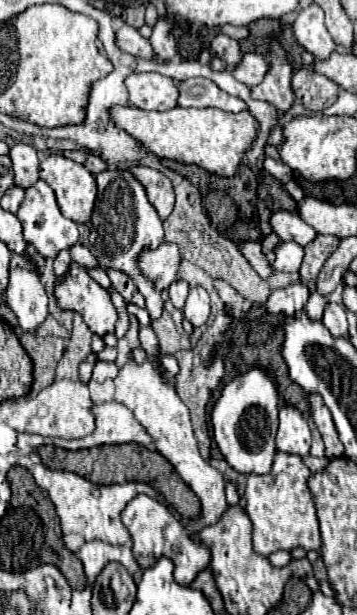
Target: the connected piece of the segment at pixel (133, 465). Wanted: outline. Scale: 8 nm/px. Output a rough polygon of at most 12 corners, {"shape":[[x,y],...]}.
{"shape":[[137,443],[53,449],[43,463],[95,485],[141,481],[183,517],[199,499],[173,465]]}

